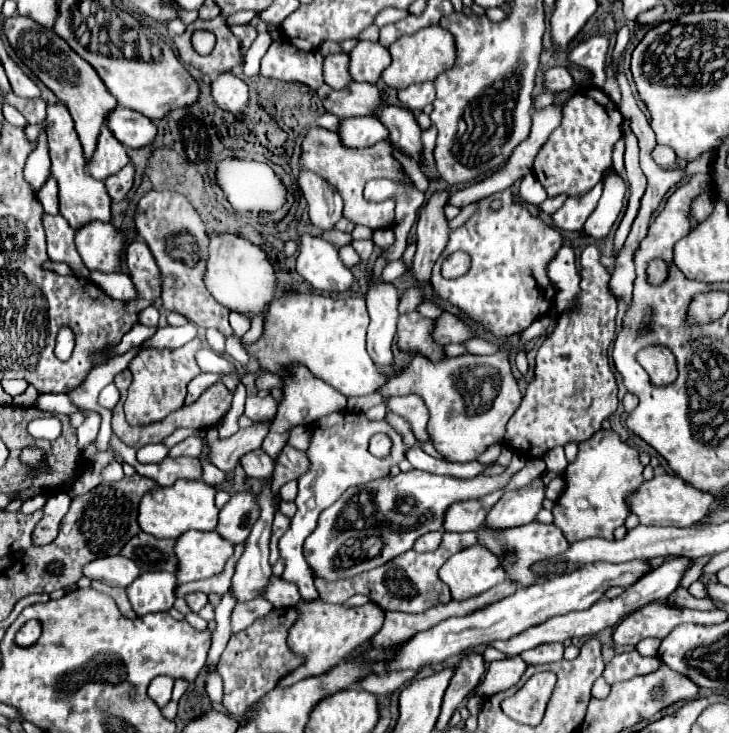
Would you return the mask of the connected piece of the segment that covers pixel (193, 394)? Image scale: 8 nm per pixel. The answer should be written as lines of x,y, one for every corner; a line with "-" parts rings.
199,373
191,383
189,383
189,387
187,387
187,399
185,399
185,403
193,403
209,385
213,385
213,383
217,383
217,381
223,381
223,377
221,375
215,375
215,373

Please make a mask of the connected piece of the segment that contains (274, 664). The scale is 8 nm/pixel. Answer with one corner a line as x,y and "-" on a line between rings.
293,607
273,609
265,617
257,619
257,623
251,623
245,631
231,635
219,661
219,673
223,677
223,707
231,715
241,717
245,709
269,693
283,675
301,665
301,657
293,655
287,647
287,631
295,619
297,609

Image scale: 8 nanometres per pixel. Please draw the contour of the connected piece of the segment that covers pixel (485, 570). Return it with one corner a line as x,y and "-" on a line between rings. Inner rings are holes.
481,543
449,557
439,571
439,577
449,585
453,599
459,601
485,593
507,579
501,559

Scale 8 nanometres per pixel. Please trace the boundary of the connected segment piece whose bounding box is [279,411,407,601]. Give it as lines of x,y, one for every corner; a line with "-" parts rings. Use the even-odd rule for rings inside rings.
337,411
337,413
327,415
325,419
319,419
317,423
313,423
311,429
313,429
311,445
307,449
307,457
309,457
311,465
309,465
307,473
303,473
299,477
299,495
295,499
297,513
291,519
291,525
285,531
285,535
279,539
279,555
281,555
281,561
285,563
285,571
281,577
289,583
295,583
305,601
317,599
319,593
313,585
313,573
303,559
303,543
311,535
311,531
317,527
317,521
319,521
319,515
323,513
323,509
331,507
345,489
389,475
389,469
393,465
397,465
399,461
403,461
405,451
407,451
403,437
389,423
371,423
365,417
365,413
-
375,433
387,433
393,439
391,457
377,459
367,451
369,439

